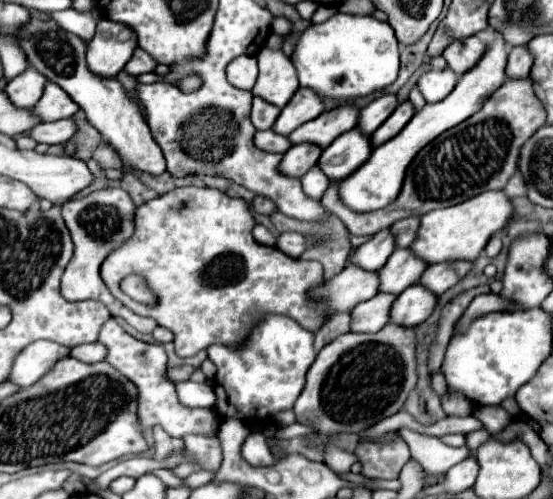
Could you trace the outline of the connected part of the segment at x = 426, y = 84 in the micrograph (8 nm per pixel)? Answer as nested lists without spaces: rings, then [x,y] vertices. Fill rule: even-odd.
[[[450,69],[444,71],[428,71],[420,77],[418,89],[424,95],[426,103],[436,103],[442,101],[456,85],[456,75]]]

